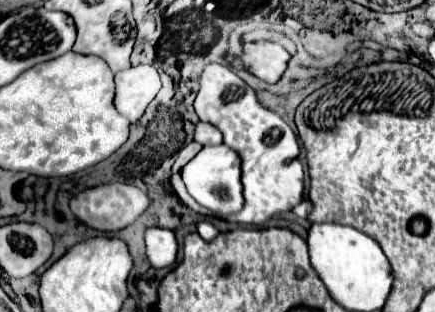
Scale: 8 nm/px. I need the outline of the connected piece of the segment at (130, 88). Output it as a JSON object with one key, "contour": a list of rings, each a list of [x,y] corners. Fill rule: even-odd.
{"contour":[[[137,65],[115,75],[115,107],[131,123],[139,121],[147,105],[161,89],[159,73],[153,65]]]}

